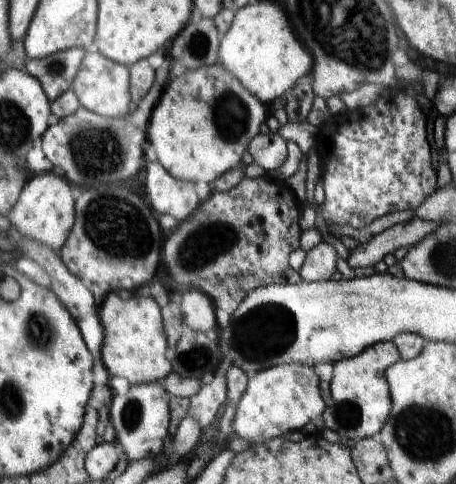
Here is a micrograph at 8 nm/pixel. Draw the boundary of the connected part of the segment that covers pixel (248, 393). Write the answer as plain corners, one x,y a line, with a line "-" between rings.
282,363
262,369
256,373
252,379
248,379
248,387
242,395
240,402
236,403
237,411
232,422
233,435
245,439
246,443
260,444
266,439
279,438
280,435
288,433
288,431
303,431
305,426
311,422
319,421
326,407
321,396
320,376
315,372
314,365
302,365
302,363

